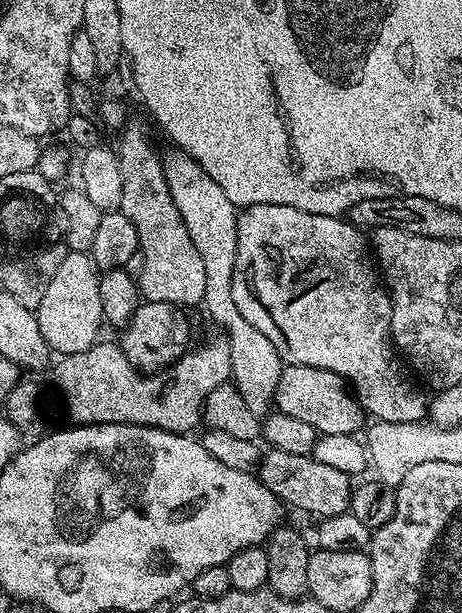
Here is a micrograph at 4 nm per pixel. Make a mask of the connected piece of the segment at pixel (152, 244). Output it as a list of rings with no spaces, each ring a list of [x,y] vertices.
[[[127,123],[121,129],[122,141],[116,145],[116,153],[123,176],[123,197],[118,208],[136,226],[138,247],[144,256],[143,273],[138,278],[138,290],[143,301],[168,302],[183,310],[201,305],[204,298],[204,267],[199,251],[193,246],[184,219],[176,210],[176,204],[165,180],[164,160],[154,149],[152,141],[138,124]]]

